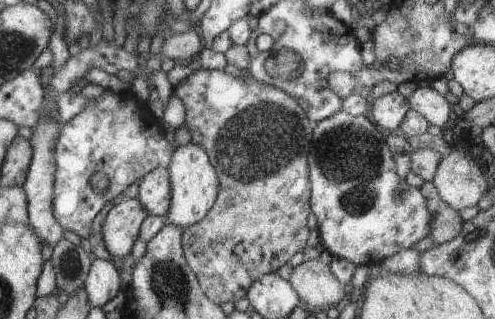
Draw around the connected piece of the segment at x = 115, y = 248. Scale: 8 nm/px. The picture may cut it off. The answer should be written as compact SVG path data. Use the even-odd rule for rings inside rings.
M135 197L113 205L101 224L101 240L105 250L123 260L138 239L141 221L147 215Z

